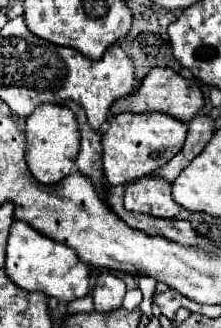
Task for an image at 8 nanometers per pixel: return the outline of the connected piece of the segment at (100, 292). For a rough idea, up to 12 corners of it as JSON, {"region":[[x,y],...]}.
{"region":[[102,270],[92,300],[96,312],[122,306],[126,286],[122,278]]}

